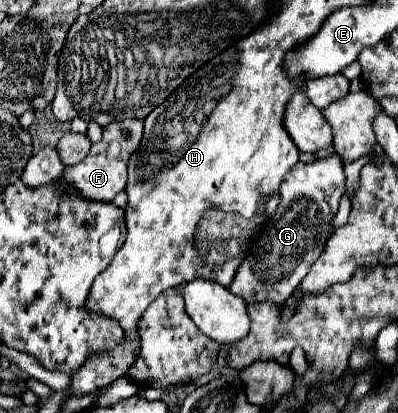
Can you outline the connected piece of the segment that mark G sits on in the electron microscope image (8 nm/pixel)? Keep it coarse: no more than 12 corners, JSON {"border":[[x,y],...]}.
{"border":[[337,153],[299,163],[229,289],[285,303],[343,193]]}

